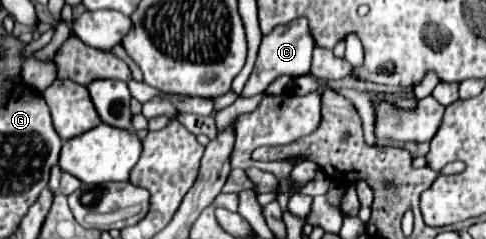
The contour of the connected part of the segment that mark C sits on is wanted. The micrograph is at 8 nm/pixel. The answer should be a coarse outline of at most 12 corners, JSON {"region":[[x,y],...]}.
{"region":[[305,18],[263,36],[241,96],[263,94],[279,76],[311,72]]}

